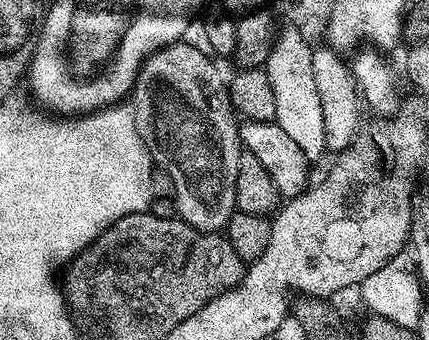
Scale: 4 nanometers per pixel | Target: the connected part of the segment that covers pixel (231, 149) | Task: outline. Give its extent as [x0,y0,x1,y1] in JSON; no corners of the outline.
[134,42,240,233]

